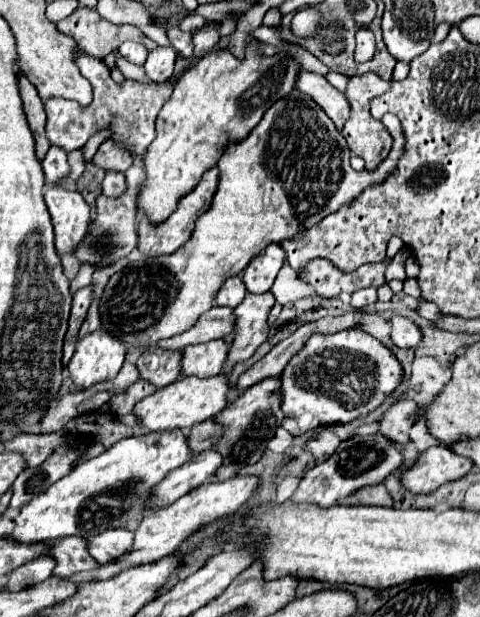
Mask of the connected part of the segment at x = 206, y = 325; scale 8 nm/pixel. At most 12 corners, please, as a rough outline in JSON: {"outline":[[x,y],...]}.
{"outline":[[212,307],[194,327],[158,341],[180,351],[234,331],[232,309]]}

